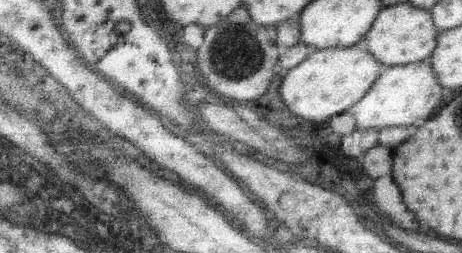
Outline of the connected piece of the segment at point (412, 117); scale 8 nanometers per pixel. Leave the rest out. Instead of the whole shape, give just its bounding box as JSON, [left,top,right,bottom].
[347,60,442,129]

